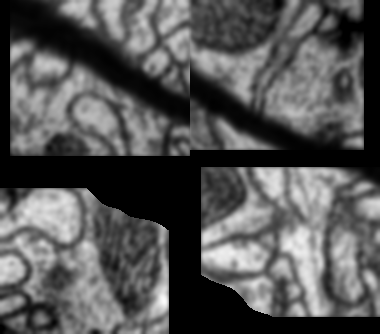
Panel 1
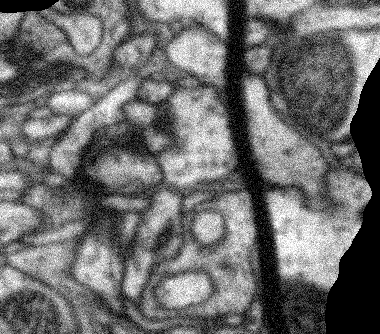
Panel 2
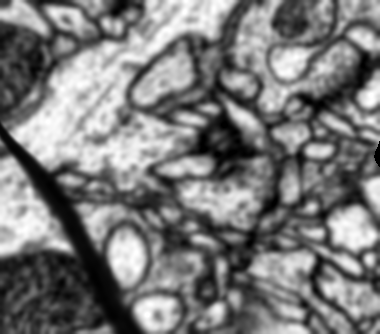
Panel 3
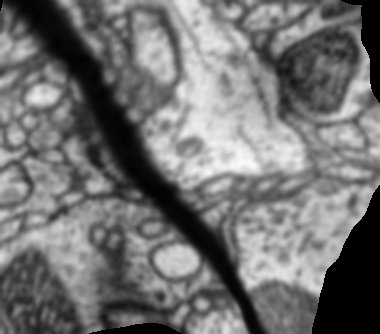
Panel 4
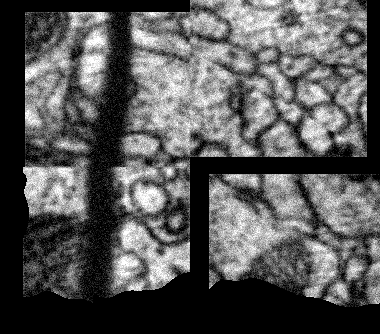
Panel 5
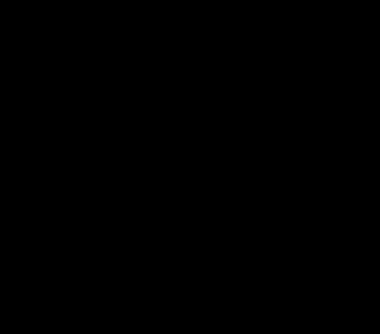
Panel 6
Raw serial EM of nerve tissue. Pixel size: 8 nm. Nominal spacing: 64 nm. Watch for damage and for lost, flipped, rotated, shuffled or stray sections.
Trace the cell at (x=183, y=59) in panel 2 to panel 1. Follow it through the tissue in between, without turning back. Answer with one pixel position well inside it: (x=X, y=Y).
(x=342, y=246)

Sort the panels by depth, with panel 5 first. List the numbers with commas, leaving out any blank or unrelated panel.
5, 1, 4, 3, 2

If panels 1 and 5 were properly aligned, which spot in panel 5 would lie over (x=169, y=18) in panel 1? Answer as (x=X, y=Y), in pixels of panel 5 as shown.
(x=286, y=141)

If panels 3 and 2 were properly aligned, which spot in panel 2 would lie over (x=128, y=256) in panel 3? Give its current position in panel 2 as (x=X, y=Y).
(x=209, y=239)

